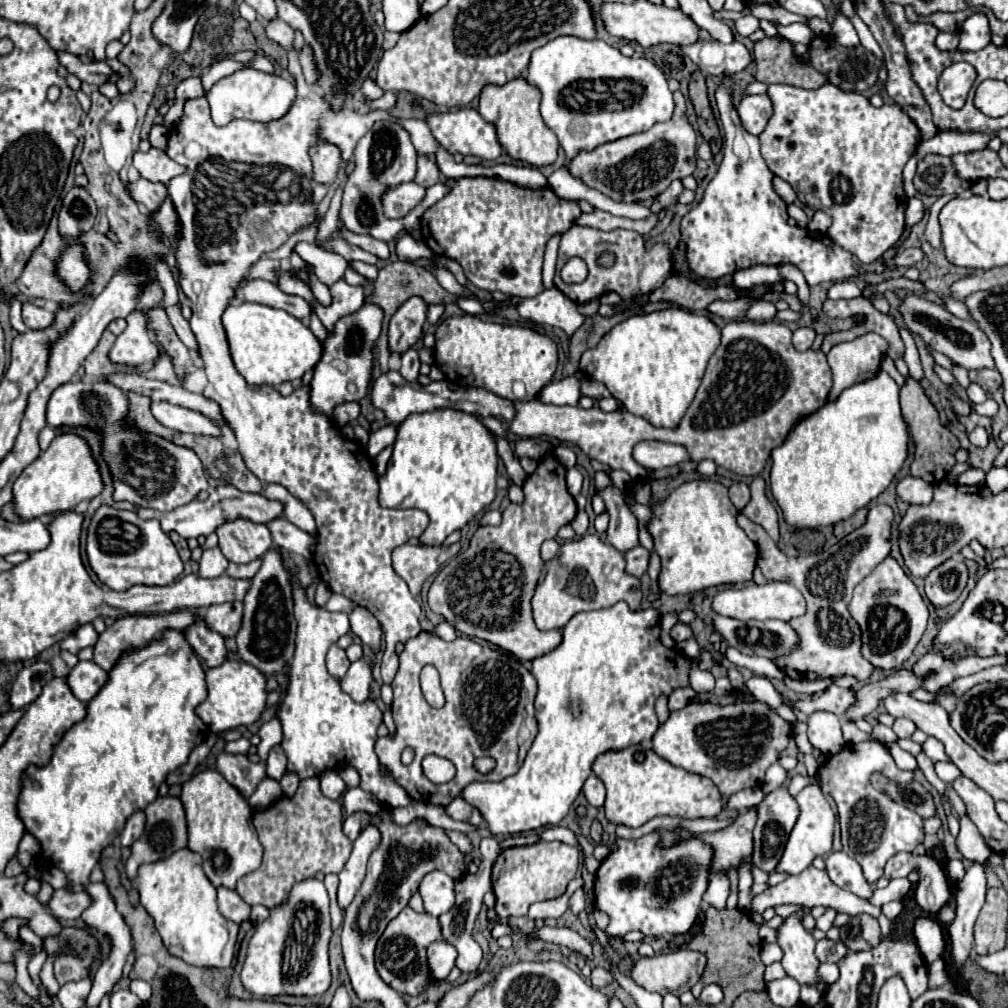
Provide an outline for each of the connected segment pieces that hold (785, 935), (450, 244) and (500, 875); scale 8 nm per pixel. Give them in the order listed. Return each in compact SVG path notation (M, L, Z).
M800 908L798 912L790 914L784 924L776 930L778 932L778 946L784 952L782 966L788 976L798 980L800 984L812 984L820 992L824 992L826 984L818 980L818 958L814 956L816 940L812 934L802 926L802 916L810 914L810 908Z
M464 178L456 180L452 192L424 212L420 230L424 244L434 254L456 260L474 286L532 298L544 290L542 260L556 220L574 222L580 214L578 202L556 196L550 186L534 190L490 178Z
M536 842L532 846L502 850L494 870L492 888L496 894L496 912L502 920L510 916L526 916L530 904L558 898L566 892L568 882L576 876L580 866L580 848L564 842Z

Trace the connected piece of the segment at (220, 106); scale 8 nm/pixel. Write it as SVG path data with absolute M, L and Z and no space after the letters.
M240 70L230 74L228 78L218 80L210 92L206 94L210 108L212 108L212 120L216 126L226 126L228 122L236 118L246 118L254 122L274 122L280 120L292 106L296 98L296 88L292 82L274 76L274 74L264 74L258 70Z

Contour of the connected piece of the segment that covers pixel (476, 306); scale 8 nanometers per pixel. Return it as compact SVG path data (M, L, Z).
M464 298L464 300L458 300L458 306L466 312L466 314L472 314L472 316L486 316L486 308L480 304L480 300L476 298Z

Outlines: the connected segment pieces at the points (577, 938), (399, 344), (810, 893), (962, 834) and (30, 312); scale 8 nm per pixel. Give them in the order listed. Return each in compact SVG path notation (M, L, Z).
M542 926L540 932L536 932L534 936L540 938L540 940L544 940L544 942L568 946L570 950L574 950L574 952L586 956L586 958L592 956L590 942L586 942L578 932L574 932L570 928L550 928L550 926Z
M414 296L390 320L388 330L388 350L404 354L422 338L422 326L426 322L426 304L422 298Z
M808 866L804 872L800 872L798 876L788 876L784 882L772 886L772 888L766 888L762 894L754 896L752 900L752 912L764 912L766 908L772 908L772 906L778 906L778 904L800 904L800 906L834 906L834 910L838 912L848 912L848 914L872 914L872 916L880 916L882 910L878 906L872 906L868 900L862 900L858 898L856 894L848 892L848 890L842 890L838 888L830 878L828 878L828 872L826 870L818 870L814 866Z
M968 816L960 818L960 832L956 836L956 848L962 854L962 858L966 858L970 862L978 862L978 864L984 864L988 860L988 856L992 854L992 850L988 850L986 842L984 842L984 838L980 838L976 824Z
M24 302L22 318L30 330L44 330L44 328L50 328L54 324L56 316L54 316L54 312L46 312L44 308L38 308L30 302Z

